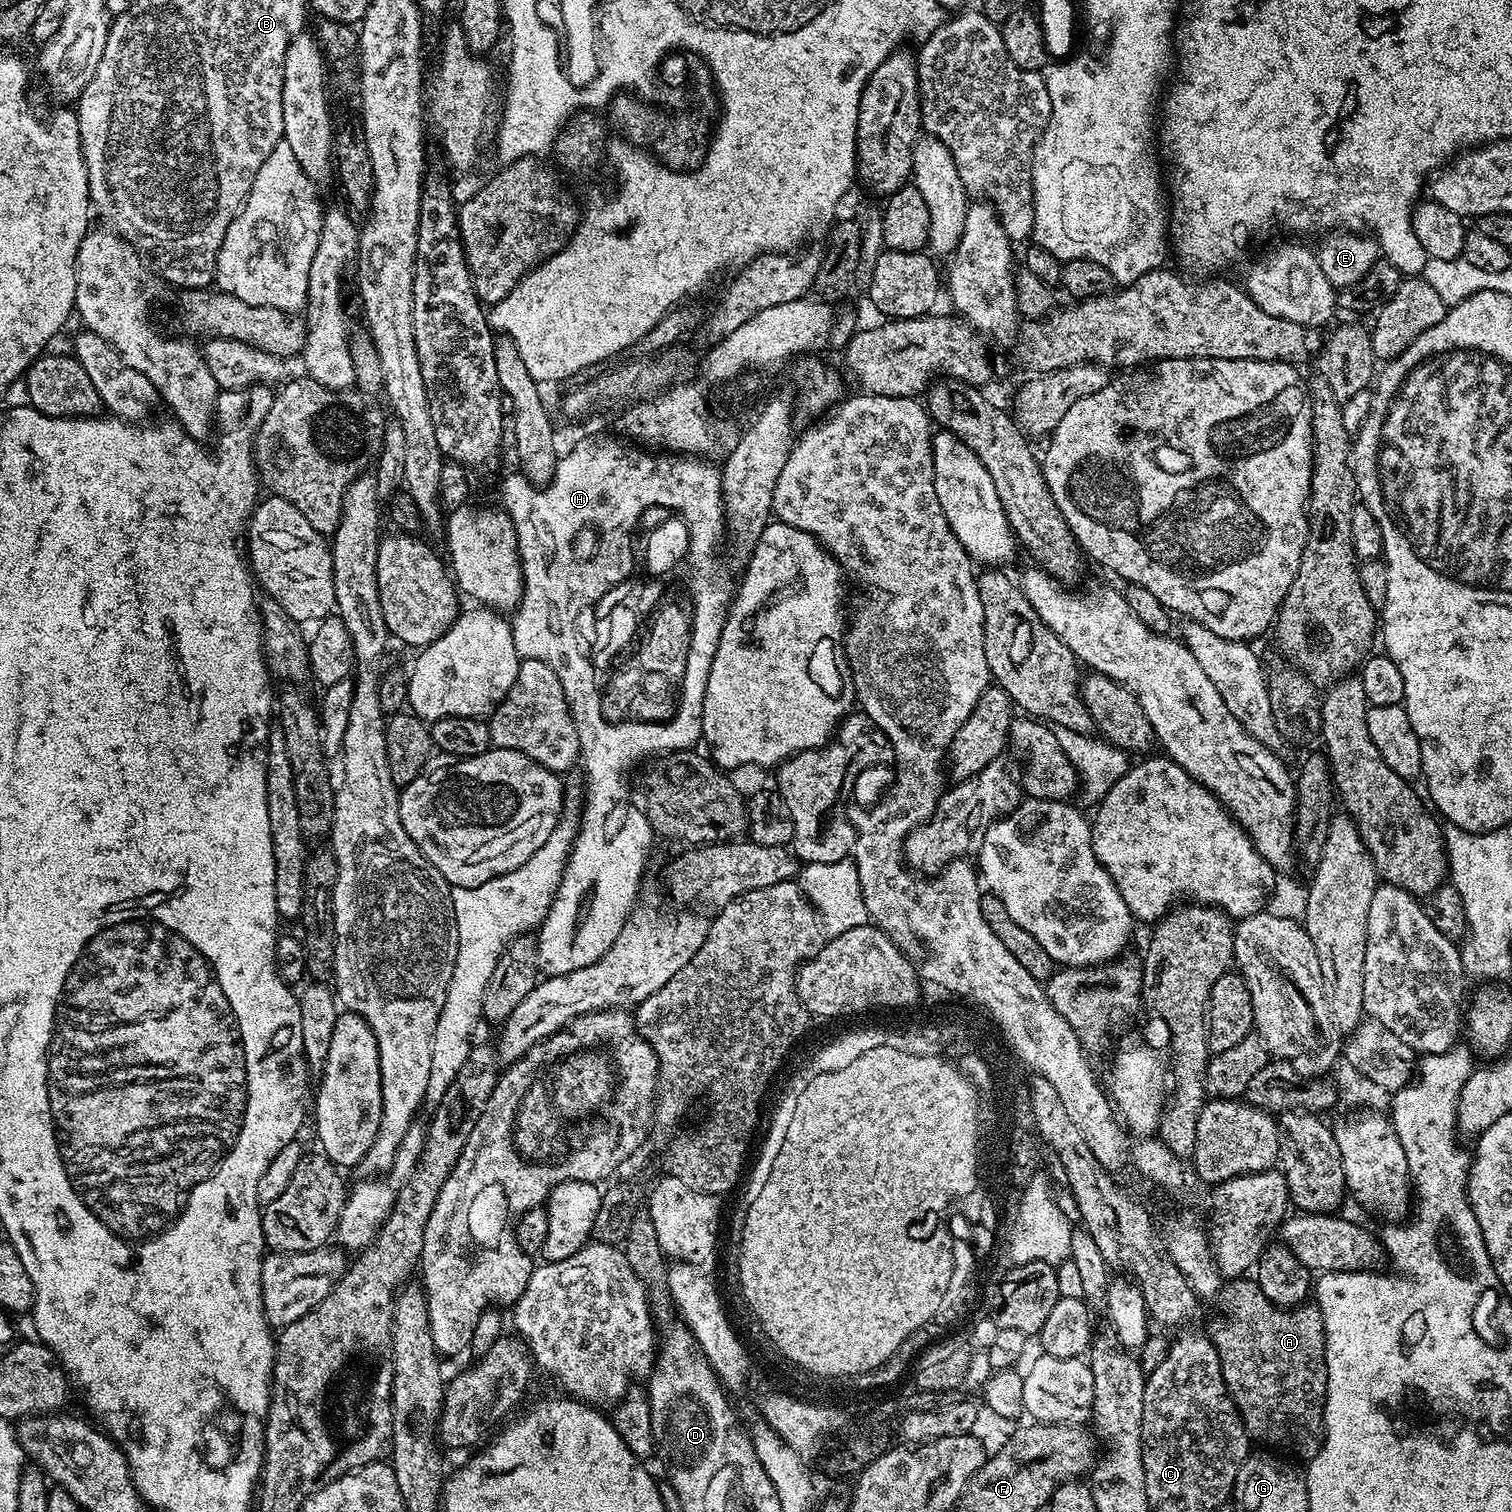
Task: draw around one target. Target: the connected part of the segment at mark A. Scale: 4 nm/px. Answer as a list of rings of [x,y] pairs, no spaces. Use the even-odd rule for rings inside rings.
[[[1243,1276],[1227,1281],[1218,1296],[1220,1306],[1224,1314],[1224,1320],[1221,1324],[1216,1320],[1212,1326],[1208,1328],[1209,1336],[1217,1349],[1219,1360],[1221,1360],[1221,1368],[1223,1370],[1223,1380],[1232,1400],[1241,1414],[1243,1424],[1255,1441],[1262,1441],[1274,1448],[1279,1453],[1291,1456],[1298,1456],[1302,1460],[1309,1460],[1316,1456],[1318,1450],[1324,1444],[1324,1408],[1326,1394],[1326,1366],[1325,1366],[1325,1324],[1322,1318],[1321,1310],[1312,1302],[1306,1302],[1302,1305],[1297,1305],[1292,1309],[1282,1309],[1273,1305],[1266,1294],[1263,1294],[1259,1284],[1249,1277]]]

